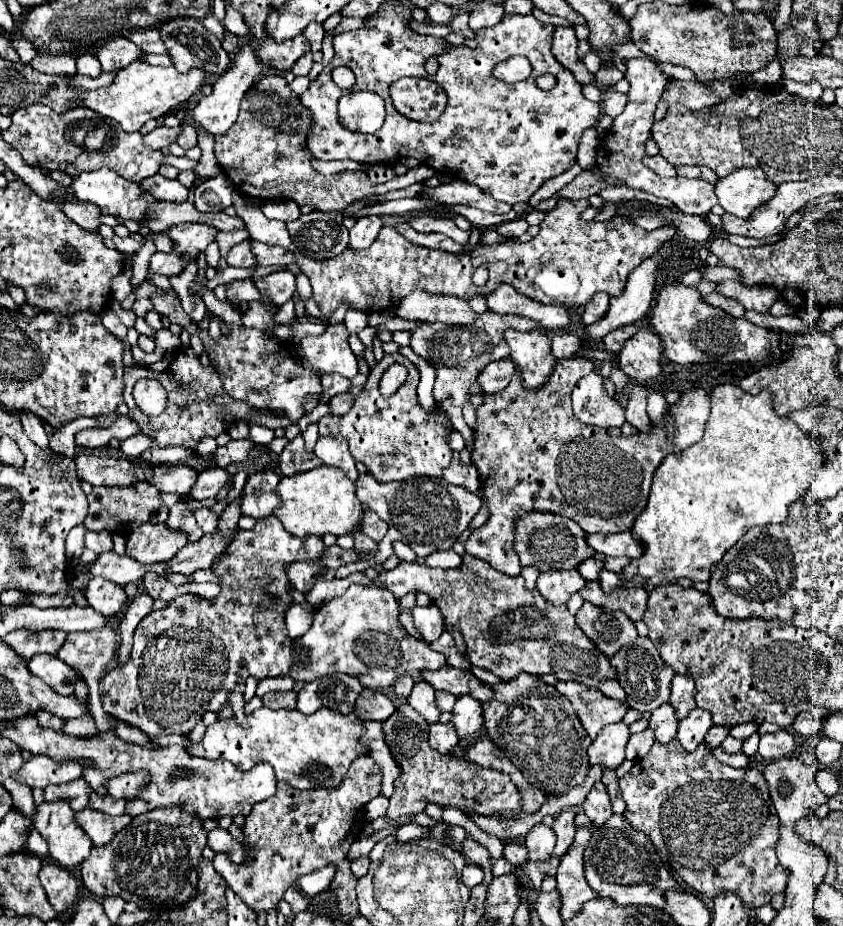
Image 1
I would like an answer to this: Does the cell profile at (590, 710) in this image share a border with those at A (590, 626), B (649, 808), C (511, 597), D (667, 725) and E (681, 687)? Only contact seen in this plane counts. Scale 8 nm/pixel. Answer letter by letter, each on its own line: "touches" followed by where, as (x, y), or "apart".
A: apart
B: apart
C: touches (578, 682)
D: apart
E: apart

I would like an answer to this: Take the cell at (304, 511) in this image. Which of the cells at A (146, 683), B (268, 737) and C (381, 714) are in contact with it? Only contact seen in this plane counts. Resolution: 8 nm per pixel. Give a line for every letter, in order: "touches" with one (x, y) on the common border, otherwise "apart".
A: touches (291, 532)
B: apart
C: apart

